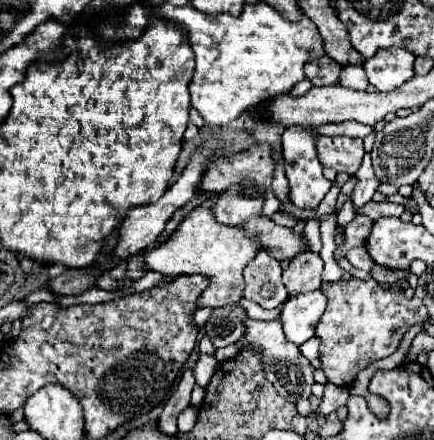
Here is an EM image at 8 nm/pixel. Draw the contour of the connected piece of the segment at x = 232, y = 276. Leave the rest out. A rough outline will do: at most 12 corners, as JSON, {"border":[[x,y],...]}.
{"border":[[214,196],[168,240],[144,270],[210,278],[198,308],[234,304],[258,242],[214,220]]}

